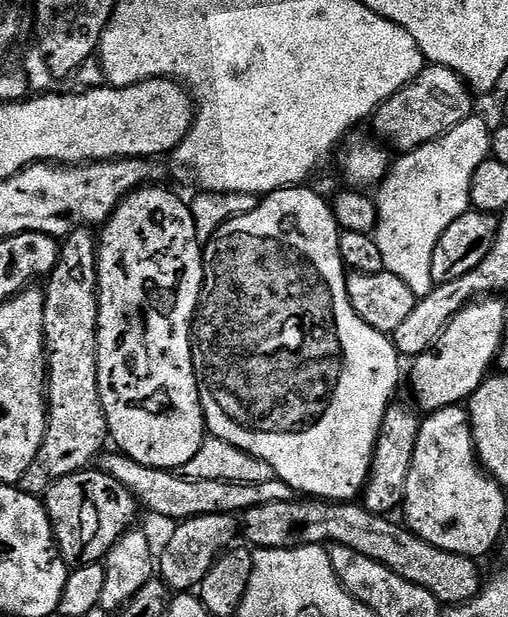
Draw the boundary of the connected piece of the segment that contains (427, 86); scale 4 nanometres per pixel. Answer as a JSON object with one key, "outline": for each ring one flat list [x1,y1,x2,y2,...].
{"outline":[[428,64,420,71,418,78,414,78,414,82,381,104,371,117,370,125,385,145,397,148,397,153,413,152,423,144,445,136,454,126,469,119,473,115,472,99,472,89,457,72,441,64]]}

